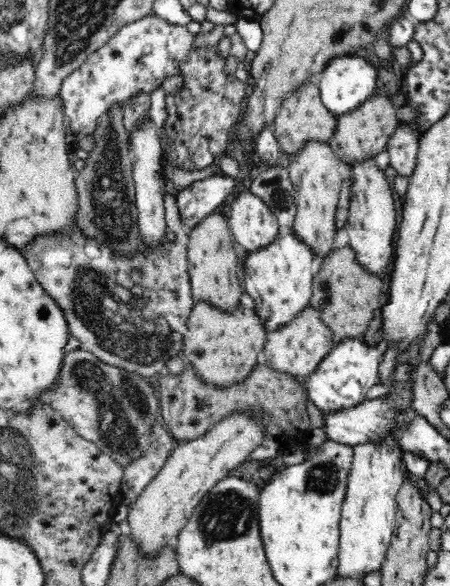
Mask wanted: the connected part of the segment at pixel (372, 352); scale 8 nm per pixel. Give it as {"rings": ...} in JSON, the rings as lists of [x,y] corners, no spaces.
{"rings":[[[349,337],[335,343],[331,352],[317,364],[317,368],[306,378],[306,394],[321,411],[347,408],[366,399],[371,386],[380,384],[379,365],[386,354],[384,339],[375,346],[362,338]]]}

